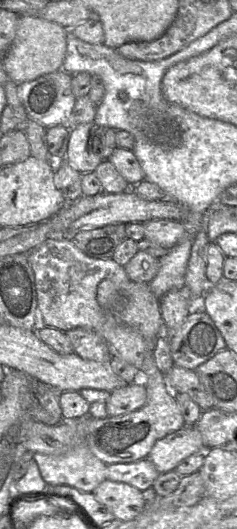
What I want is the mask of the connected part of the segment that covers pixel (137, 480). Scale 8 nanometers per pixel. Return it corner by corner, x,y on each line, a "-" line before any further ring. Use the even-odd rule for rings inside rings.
148,458
132,463
109,464
106,469
106,479
130,484
147,495
159,475
155,465

